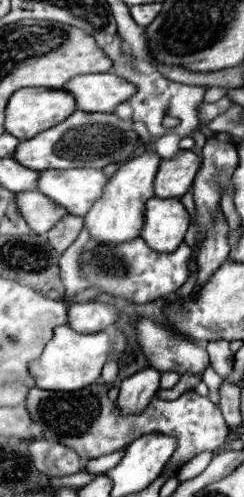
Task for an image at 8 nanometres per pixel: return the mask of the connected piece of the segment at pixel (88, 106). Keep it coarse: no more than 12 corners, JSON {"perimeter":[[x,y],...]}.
{"perimeter":[[116,73],[78,75],[64,87],[80,111],[112,111],[136,93]]}

